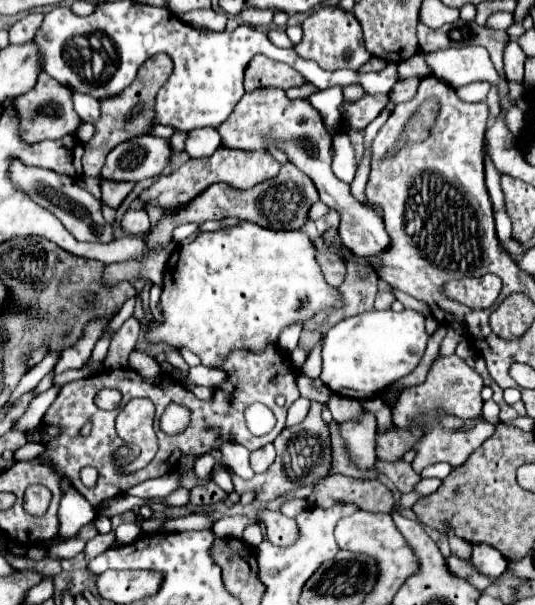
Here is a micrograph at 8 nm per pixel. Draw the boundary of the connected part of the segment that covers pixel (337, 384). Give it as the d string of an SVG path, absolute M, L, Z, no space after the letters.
M373 310L341 320L325 334L321 344L321 382L343 398L367 400L381 396L381 392L385 392L395 380L407 376L423 358L429 340L423 322L425 318L413 310Z

